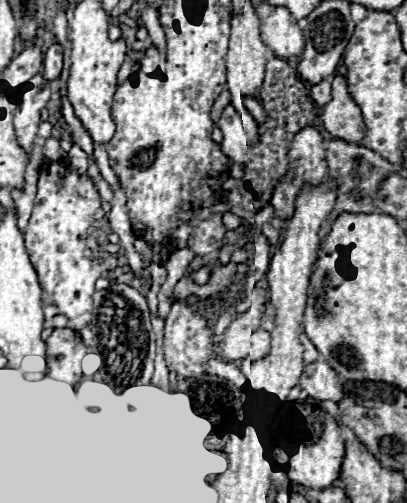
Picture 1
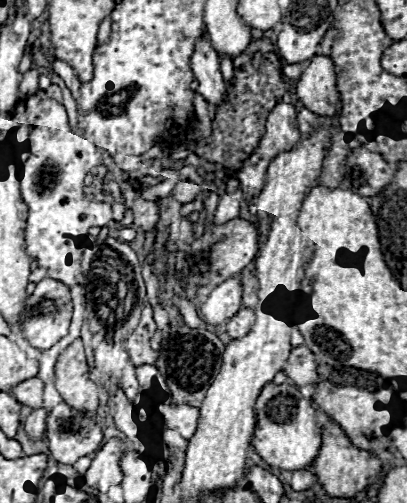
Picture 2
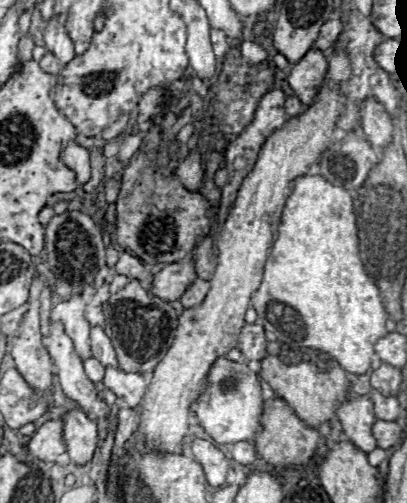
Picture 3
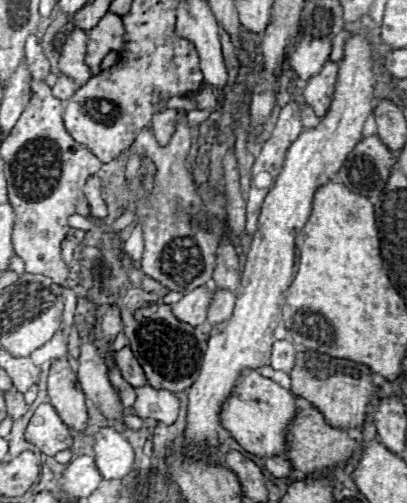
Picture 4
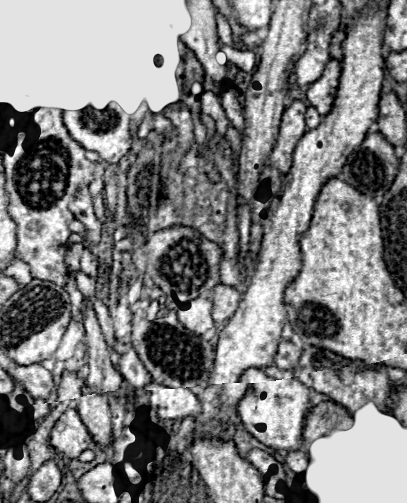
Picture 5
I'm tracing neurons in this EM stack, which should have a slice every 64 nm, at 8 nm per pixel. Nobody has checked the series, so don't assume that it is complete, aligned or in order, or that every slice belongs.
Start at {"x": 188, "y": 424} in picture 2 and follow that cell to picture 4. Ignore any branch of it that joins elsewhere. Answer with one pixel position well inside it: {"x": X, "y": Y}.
{"x": 162, "y": 406}

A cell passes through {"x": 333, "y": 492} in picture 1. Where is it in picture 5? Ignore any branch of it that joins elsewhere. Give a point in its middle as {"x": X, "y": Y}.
{"x": 298, "y": 462}

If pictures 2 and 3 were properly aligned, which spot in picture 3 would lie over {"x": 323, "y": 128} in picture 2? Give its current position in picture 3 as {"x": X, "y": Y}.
{"x": 314, "y": 121}

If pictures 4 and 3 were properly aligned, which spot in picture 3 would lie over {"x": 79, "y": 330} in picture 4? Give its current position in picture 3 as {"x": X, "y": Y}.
{"x": 48, "y": 301}

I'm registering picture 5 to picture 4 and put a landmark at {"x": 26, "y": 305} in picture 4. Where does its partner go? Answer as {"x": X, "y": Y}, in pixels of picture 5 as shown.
{"x": 35, "y": 312}

